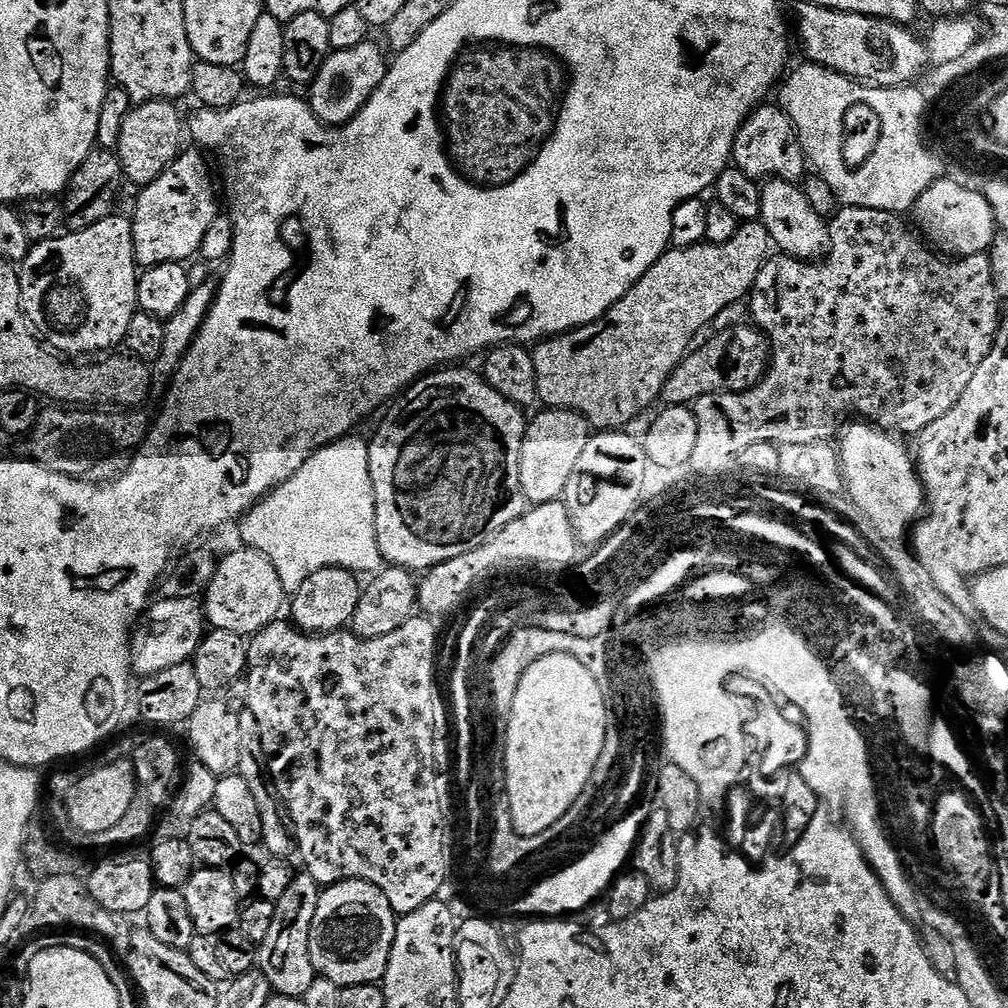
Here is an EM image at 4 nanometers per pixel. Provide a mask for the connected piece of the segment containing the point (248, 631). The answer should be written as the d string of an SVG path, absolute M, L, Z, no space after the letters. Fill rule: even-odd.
M241 547L240 552L232 552L228 557L221 559L216 566L216 573L210 582L208 591L202 597L204 614L207 623L218 630L230 630L234 634L248 638L260 632L267 624L273 623L280 612L280 607L285 607L286 593L282 582L278 578L278 570L270 566L270 562L260 552L254 552L250 548Z

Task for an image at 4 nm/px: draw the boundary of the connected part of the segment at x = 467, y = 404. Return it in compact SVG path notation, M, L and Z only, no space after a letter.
M444 366L433 370L427 376L421 376L414 384L409 384L390 407L383 413L384 421L380 429L373 434L368 444L370 458L370 478L374 486L374 502L376 503L376 541L381 557L393 568L406 568L413 574L424 574L429 569L446 563L458 555L469 554L477 550L488 540L494 538L503 527L523 516L530 508L526 494L520 481L520 455L524 441L526 416L522 408L508 401L484 379L479 371L471 372L468 366Z

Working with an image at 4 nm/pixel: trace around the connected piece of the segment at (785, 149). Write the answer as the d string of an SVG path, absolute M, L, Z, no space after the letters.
M764 102L753 108L752 113L740 123L738 134L734 138L731 163L738 170L742 170L742 174L757 182L771 179L800 182L804 171L809 171L810 165L794 122L788 113L782 111L779 103L768 103Z

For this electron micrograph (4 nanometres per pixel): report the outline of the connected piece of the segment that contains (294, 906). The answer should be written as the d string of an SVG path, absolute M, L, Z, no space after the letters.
M296 874L282 898L275 903L276 912L270 922L270 930L264 941L258 944L258 971L270 982L273 993L278 996L303 997L317 978L314 962L310 962L310 926L314 922L314 910L318 910L322 885L312 876Z

